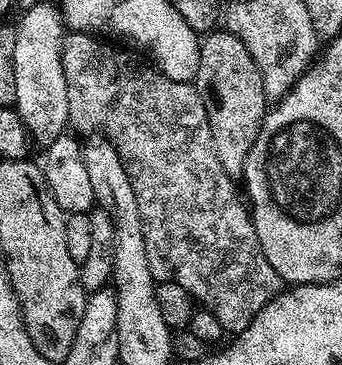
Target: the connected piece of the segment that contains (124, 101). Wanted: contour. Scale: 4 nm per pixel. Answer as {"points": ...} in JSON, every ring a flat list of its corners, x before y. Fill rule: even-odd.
{"points":[[71,32,64,37,61,64,64,65,65,84,68,86,69,123,72,127,76,126,76,128,74,127,76,131,91,130,87,132,95,132,98,131,95,129,100,126,103,129,100,131,111,141,117,156,121,156,121,164,125,168,125,172,129,172,129,184,133,184,133,192,137,196,141,228,145,232,145,256,151,254,149,268,155,266,153,276,156,283,176,282,181,284,181,288,185,288,196,303,202,304,206,310,213,312,213,316,217,316,217,320,221,320,224,331,241,331,253,321,257,312,261,312,261,308,265,308,265,304,269,304,269,300,273,300,280,294,285,283,277,276,277,272,273,272,273,264,269,264,269,260,265,260,265,252,257,240,257,232,255,225,251,222,248,207,245,205,240,191,239,194,235,191,236,183,225,172,225,168,221,168,221,160,217,160,217,152,213,152,213,132,209,132,205,104,194,85,189,82,169,80,169,76,162,74,154,65,148,64,146,61,143,61,144,63,138,62,134,58,134,56,136,57,134,53,128,52,126,49,123,49,124,51,118,50,118,48,123,49,110,41,100,40,94,34]]}

